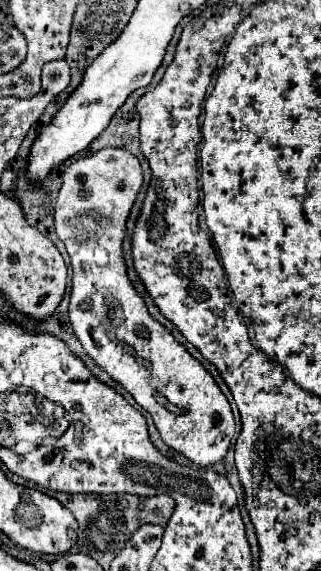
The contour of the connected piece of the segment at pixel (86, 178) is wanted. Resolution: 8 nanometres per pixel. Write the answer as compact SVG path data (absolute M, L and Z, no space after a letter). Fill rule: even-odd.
M103 148L87 158L75 160L71 166L65 168L63 184L54 207L54 226L59 240L67 248L67 254L71 258L71 268L73 268L73 292L69 304L69 318L87 354L103 370L107 370L117 382L121 382L123 388L127 388L133 394L135 402L143 410L151 412L151 418L163 442L169 448L181 452L197 466L213 466L225 458L231 438L235 434L235 420L233 420L231 406L225 394L219 390L213 376L201 366L201 362L197 362L185 350L185 346L181 346L169 334L165 326L161 326L149 316L143 298L135 292L125 272L121 244L125 236L125 222L139 194L141 184L143 184L143 170L139 160L131 152L121 148Z

